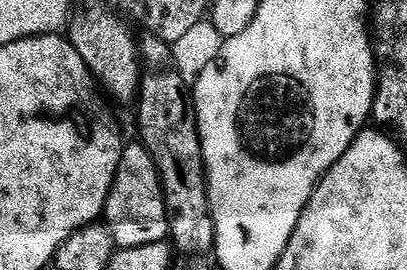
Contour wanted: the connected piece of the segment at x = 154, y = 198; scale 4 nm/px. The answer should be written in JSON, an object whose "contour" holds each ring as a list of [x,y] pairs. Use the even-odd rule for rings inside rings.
{"contour":[[[134,141],[130,147],[128,144],[122,150],[119,169],[105,202],[103,226],[117,249],[166,242],[169,234],[169,212],[165,208],[161,178],[149,150],[140,142]]]}

